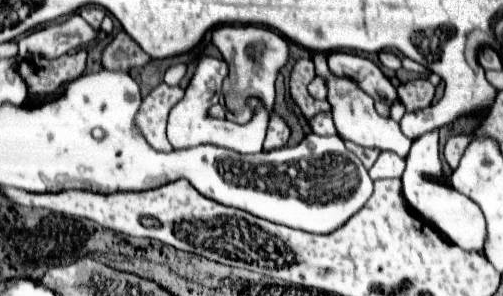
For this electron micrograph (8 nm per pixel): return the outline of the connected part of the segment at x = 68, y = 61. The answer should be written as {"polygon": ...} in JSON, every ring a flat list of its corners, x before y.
{"polygon":[[85,49,71,55,63,55,53,61,43,59,43,63,25,59,19,65,19,73,25,77,31,95,49,95,49,93,55,93,61,85,69,83,71,79,77,79,79,75,83,75,85,59,87,59]]}

